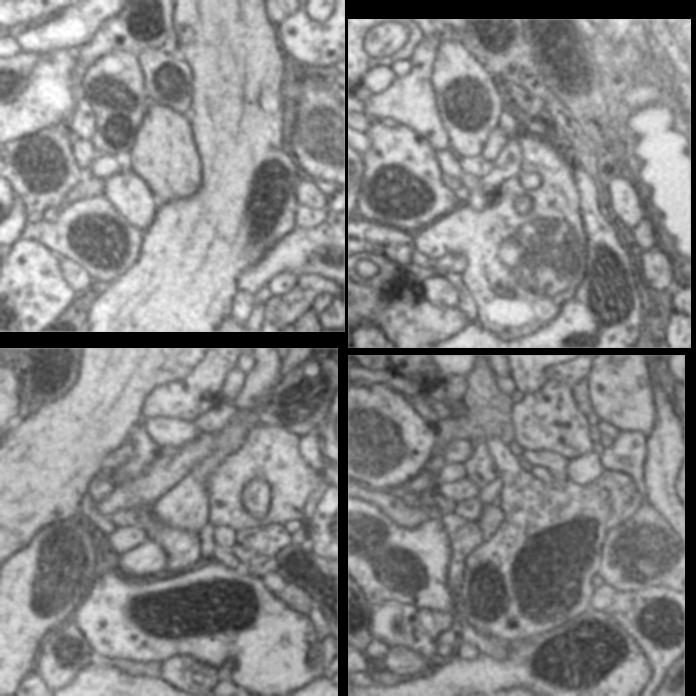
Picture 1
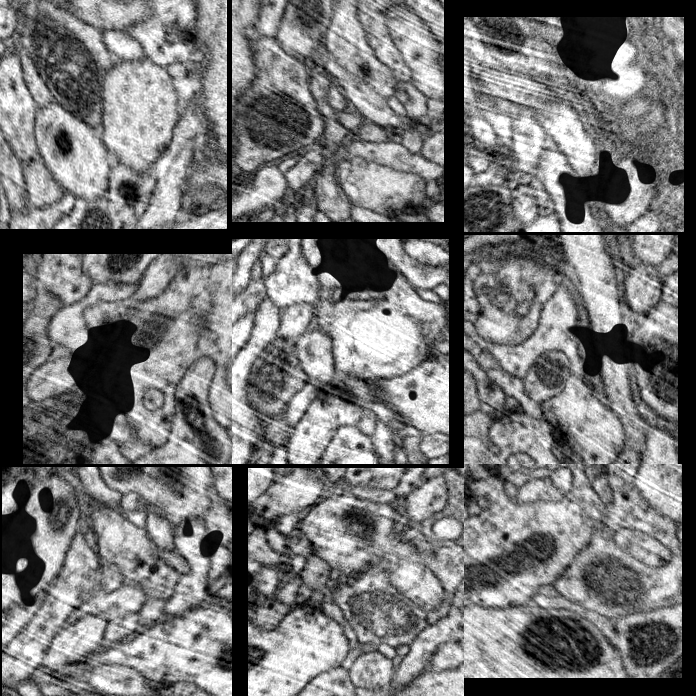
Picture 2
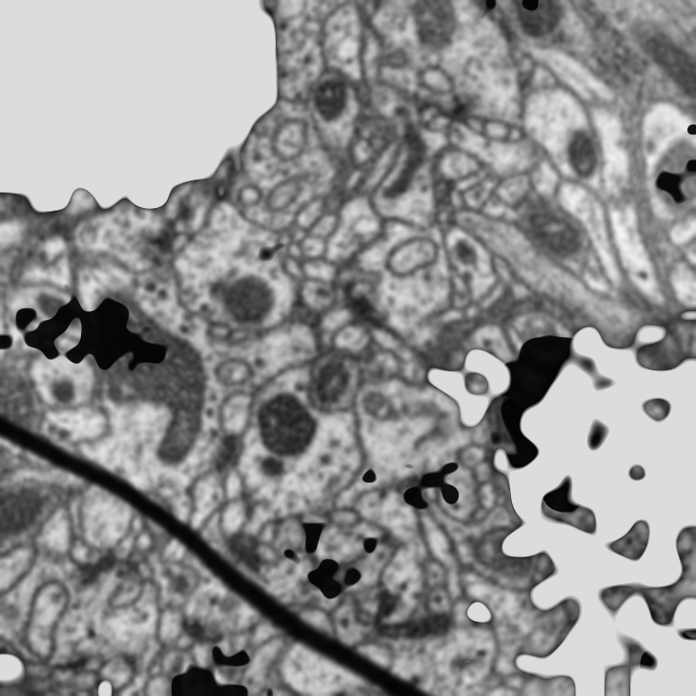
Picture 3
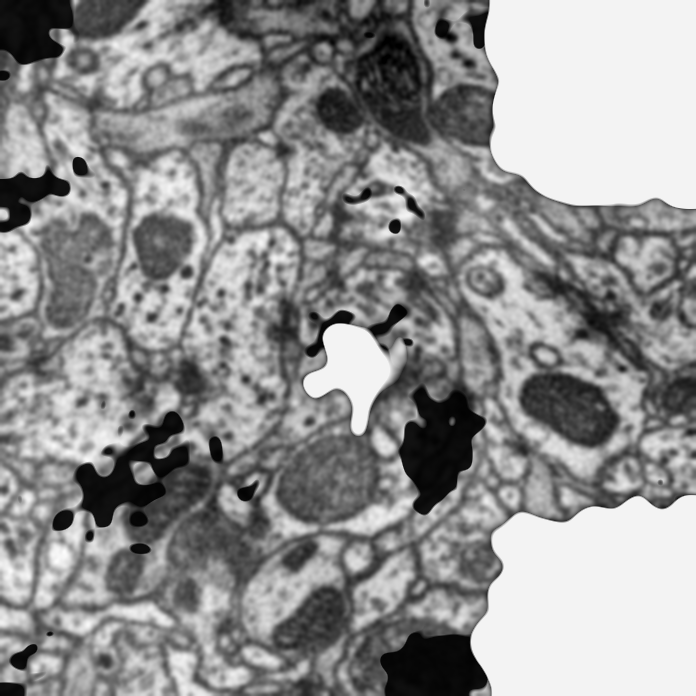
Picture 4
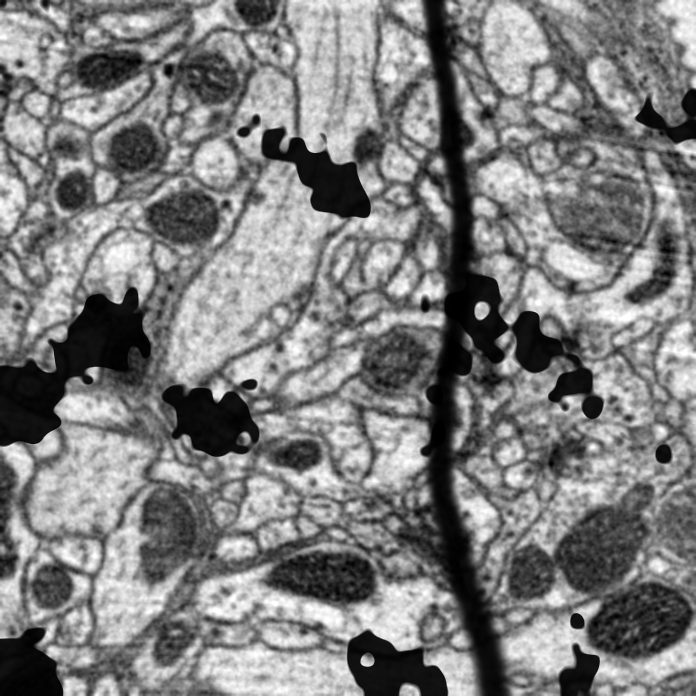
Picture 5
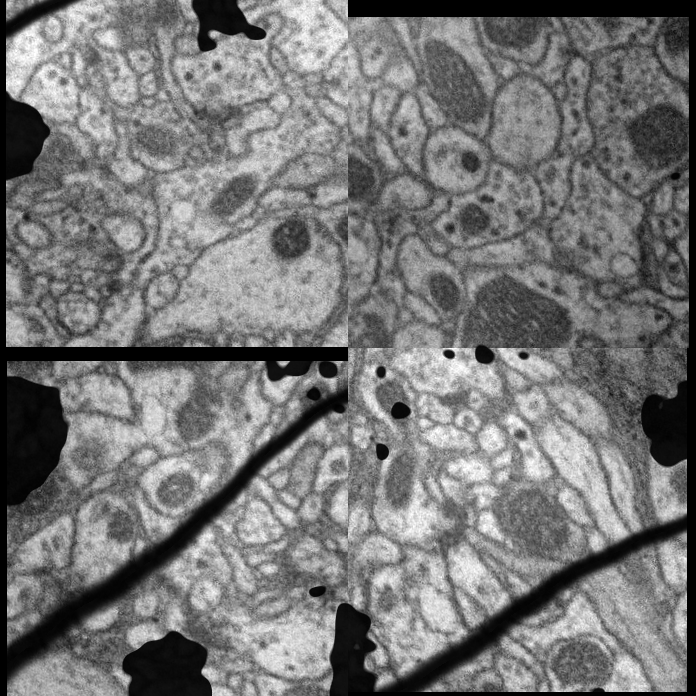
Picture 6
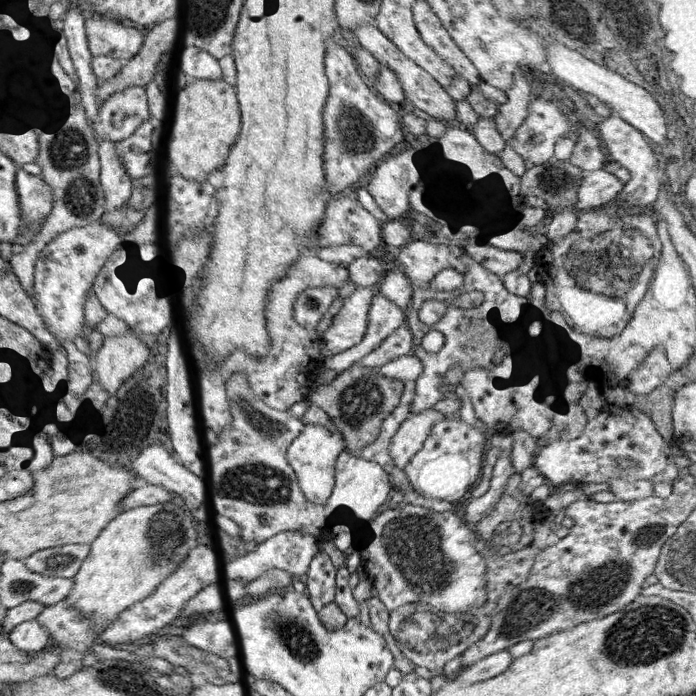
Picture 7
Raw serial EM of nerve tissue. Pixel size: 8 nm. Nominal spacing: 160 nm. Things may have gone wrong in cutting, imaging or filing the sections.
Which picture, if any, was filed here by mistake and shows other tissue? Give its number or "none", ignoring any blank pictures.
4

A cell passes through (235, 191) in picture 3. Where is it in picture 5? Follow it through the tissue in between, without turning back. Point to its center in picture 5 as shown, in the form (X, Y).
(401, 56)

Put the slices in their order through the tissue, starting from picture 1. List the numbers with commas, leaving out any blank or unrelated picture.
1, 5, 7, 2, 6, 3

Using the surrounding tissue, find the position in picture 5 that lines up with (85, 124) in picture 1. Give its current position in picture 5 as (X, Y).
(188, 110)

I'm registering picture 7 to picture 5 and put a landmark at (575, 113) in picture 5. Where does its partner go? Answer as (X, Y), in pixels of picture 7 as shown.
(599, 171)

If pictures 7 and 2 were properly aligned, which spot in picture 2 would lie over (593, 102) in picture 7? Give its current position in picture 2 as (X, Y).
(514, 116)

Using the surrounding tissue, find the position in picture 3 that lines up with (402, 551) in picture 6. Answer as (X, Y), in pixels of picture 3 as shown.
(403, 232)

